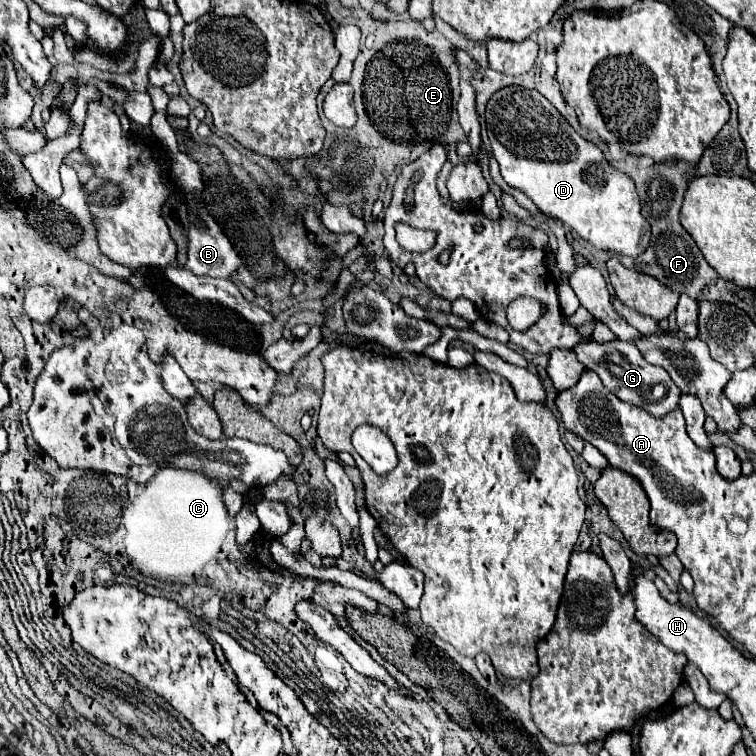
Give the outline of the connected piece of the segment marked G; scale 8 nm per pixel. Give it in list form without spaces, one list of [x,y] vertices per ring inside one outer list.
[[[618,339],[610,341],[610,343],[584,341],[584,343],[578,343],[576,347],[572,347],[572,351],[576,353],[576,357],[580,359],[580,363],[586,369],[592,369],[592,371],[598,373],[604,387],[608,391],[612,391],[618,399],[622,399],[626,403],[632,403],[636,407],[642,407],[654,417],[664,417],[666,413],[670,413],[678,407],[682,391],[674,385],[668,371],[662,369],[662,367],[656,367],[656,365],[650,365],[642,357],[642,353],[638,351],[636,345],[622,343]]]

